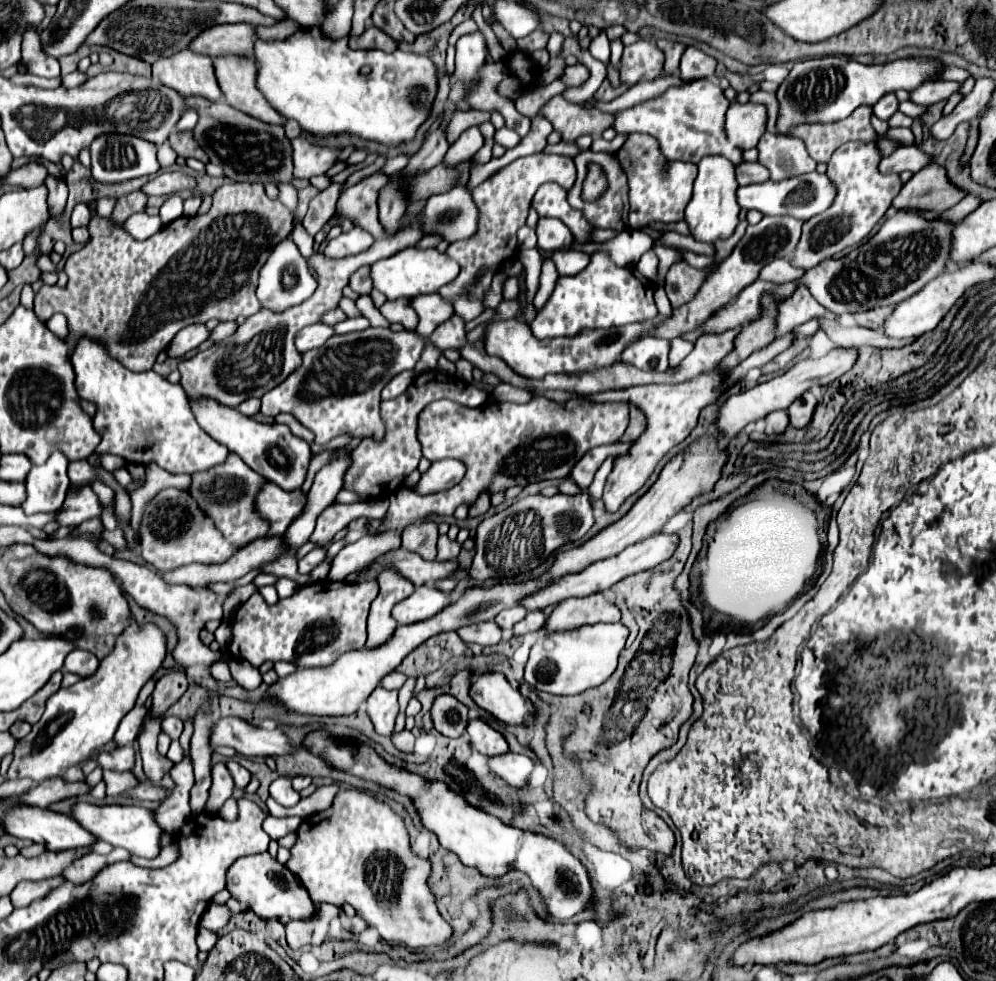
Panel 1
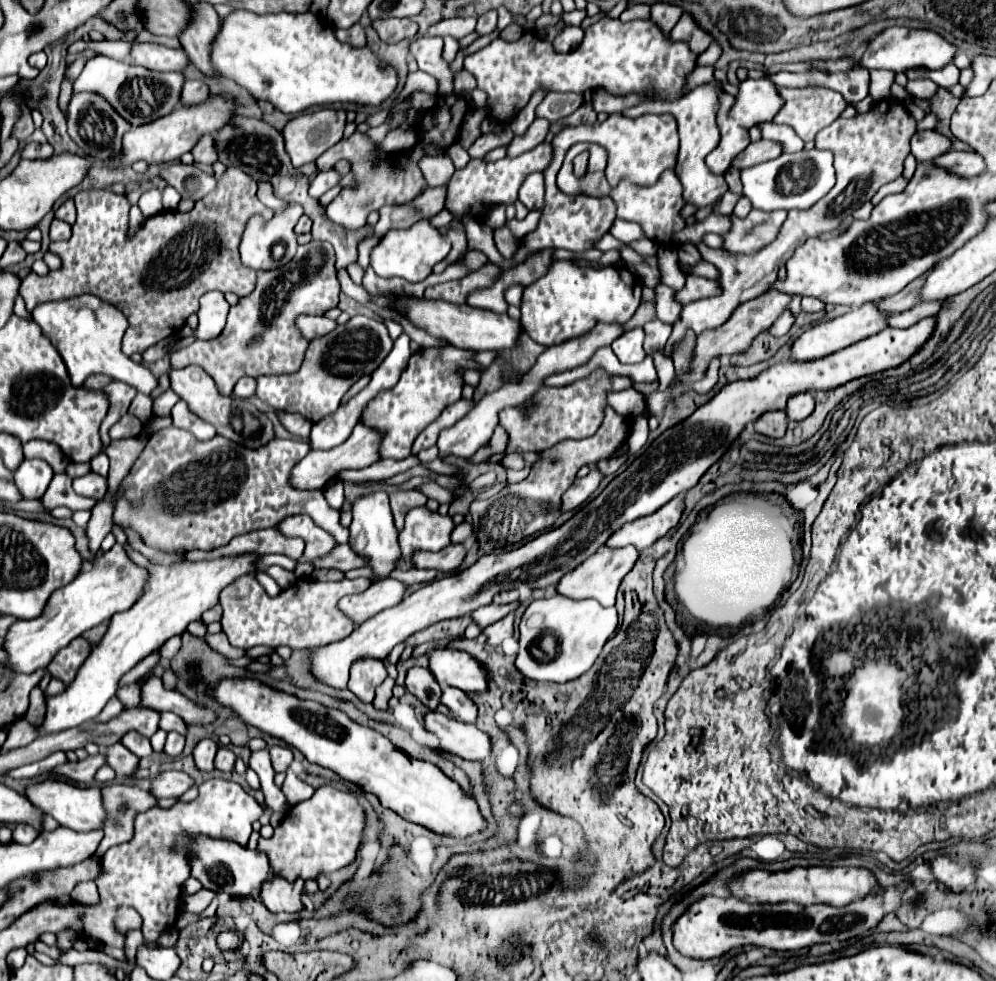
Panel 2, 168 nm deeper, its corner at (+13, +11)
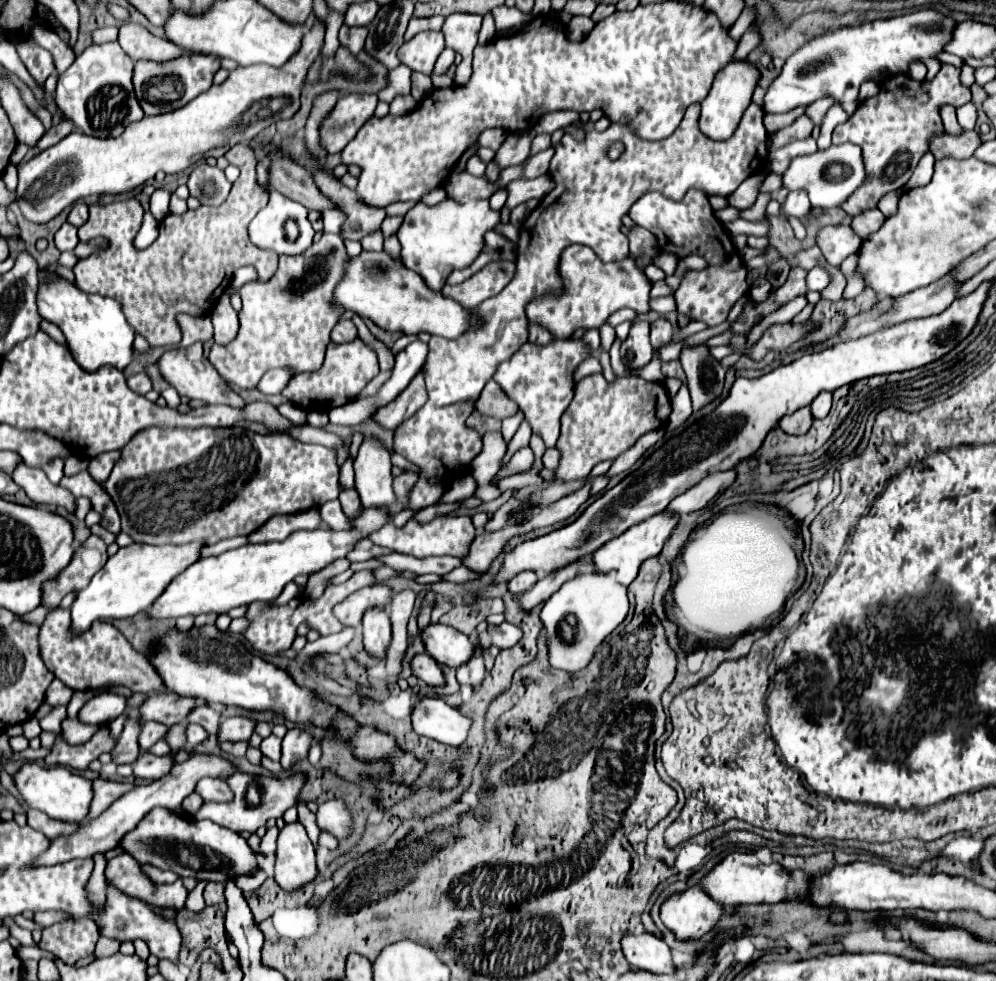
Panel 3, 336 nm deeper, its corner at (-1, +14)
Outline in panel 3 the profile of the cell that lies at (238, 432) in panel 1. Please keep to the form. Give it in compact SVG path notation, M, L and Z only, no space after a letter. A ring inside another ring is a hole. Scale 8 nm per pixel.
M196 342L190 348L178 348L164 352L164 356L158 362L162 376L178 390L180 396L186 396L188 400L202 400L206 404L228 404L232 408L244 408L246 402L242 396L238 396L224 380L220 380L220 374L212 368L208 358L204 356L203 343Z

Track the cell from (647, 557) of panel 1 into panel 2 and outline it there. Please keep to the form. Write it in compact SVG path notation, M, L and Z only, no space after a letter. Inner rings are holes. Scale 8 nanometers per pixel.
M674 497L666 505L662 505L656 513L652 513L648 517L640 517L632 523L626 523L624 527L620 527L608 539L606 545L608 547L634 545L634 547L638 547L638 551L642 551L642 549L650 547L656 539L664 537L672 527L676 527L682 511L684 511L684 499Z

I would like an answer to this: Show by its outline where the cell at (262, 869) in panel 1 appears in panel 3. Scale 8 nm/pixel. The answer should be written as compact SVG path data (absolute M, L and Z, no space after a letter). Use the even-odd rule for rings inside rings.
M154 808L144 816L136 830L128 832L120 846L142 864L152 864L162 870L172 870L178 876L194 876L198 880L228 882L238 876L252 876L258 870L258 854L248 842L212 820L192 820L178 816L168 808Z

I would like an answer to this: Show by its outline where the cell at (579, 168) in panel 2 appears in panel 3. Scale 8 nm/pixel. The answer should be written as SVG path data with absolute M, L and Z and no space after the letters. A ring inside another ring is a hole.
M750 102L732 138L726 142L712 142L700 134L698 112L700 106L692 104L674 134L664 140L644 140L634 128L624 124L610 124L604 132L584 128L584 140L576 140L570 134L562 136L552 158L552 170L548 170L554 180L554 190L542 198L520 228L516 274L512 282L500 296L484 300L484 304L476 308L478 318L482 318L480 328L466 332L466 336L458 340L432 336L428 342L428 358L422 372L432 404L448 406L458 400L478 398L484 384L496 374L496 368L510 360L526 342L528 320L524 304L542 292L560 288L558 258L568 244L590 246L604 262L624 260L628 258L628 238L620 232L622 216L628 214L630 206L642 194L658 190L672 200L680 200L688 188L698 188L708 196L728 196L744 178L768 162L762 106ZM616 140L624 142L626 150L618 160L608 160L604 156L606 146Z

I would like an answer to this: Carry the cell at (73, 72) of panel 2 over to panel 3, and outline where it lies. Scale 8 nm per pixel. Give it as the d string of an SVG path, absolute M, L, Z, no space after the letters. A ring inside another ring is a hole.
M118 42L92 44L66 72L60 74L56 86L56 104L82 134L96 138L120 136L130 122L136 122L144 116L134 96L132 70L134 62Z

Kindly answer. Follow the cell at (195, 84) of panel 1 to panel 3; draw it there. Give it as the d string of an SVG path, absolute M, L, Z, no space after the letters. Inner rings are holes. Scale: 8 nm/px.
M124 22L120 26L118 42L132 60L164 62L164 60L180 58L180 54L182 54L180 46L172 44L166 38L154 36L150 30L146 30L140 24L134 24L134 22Z

